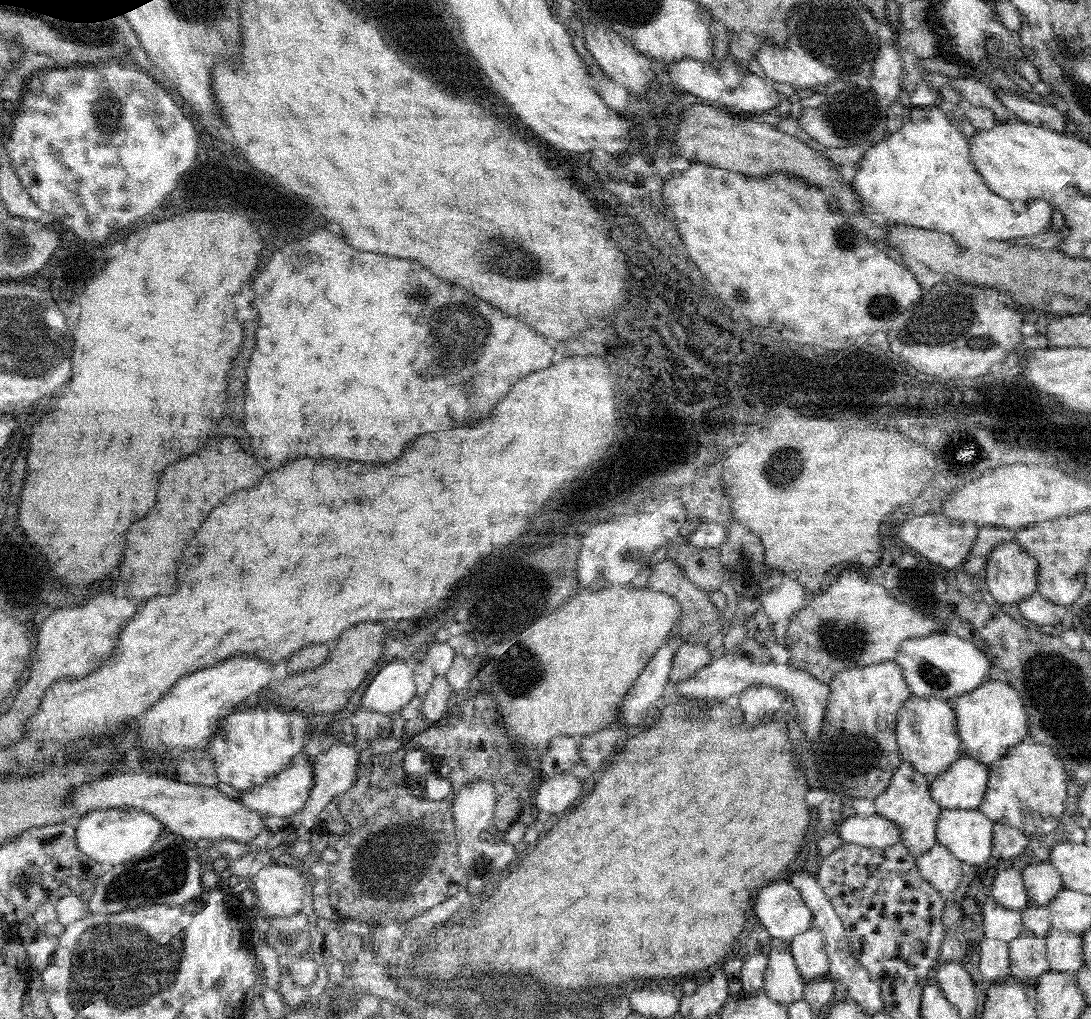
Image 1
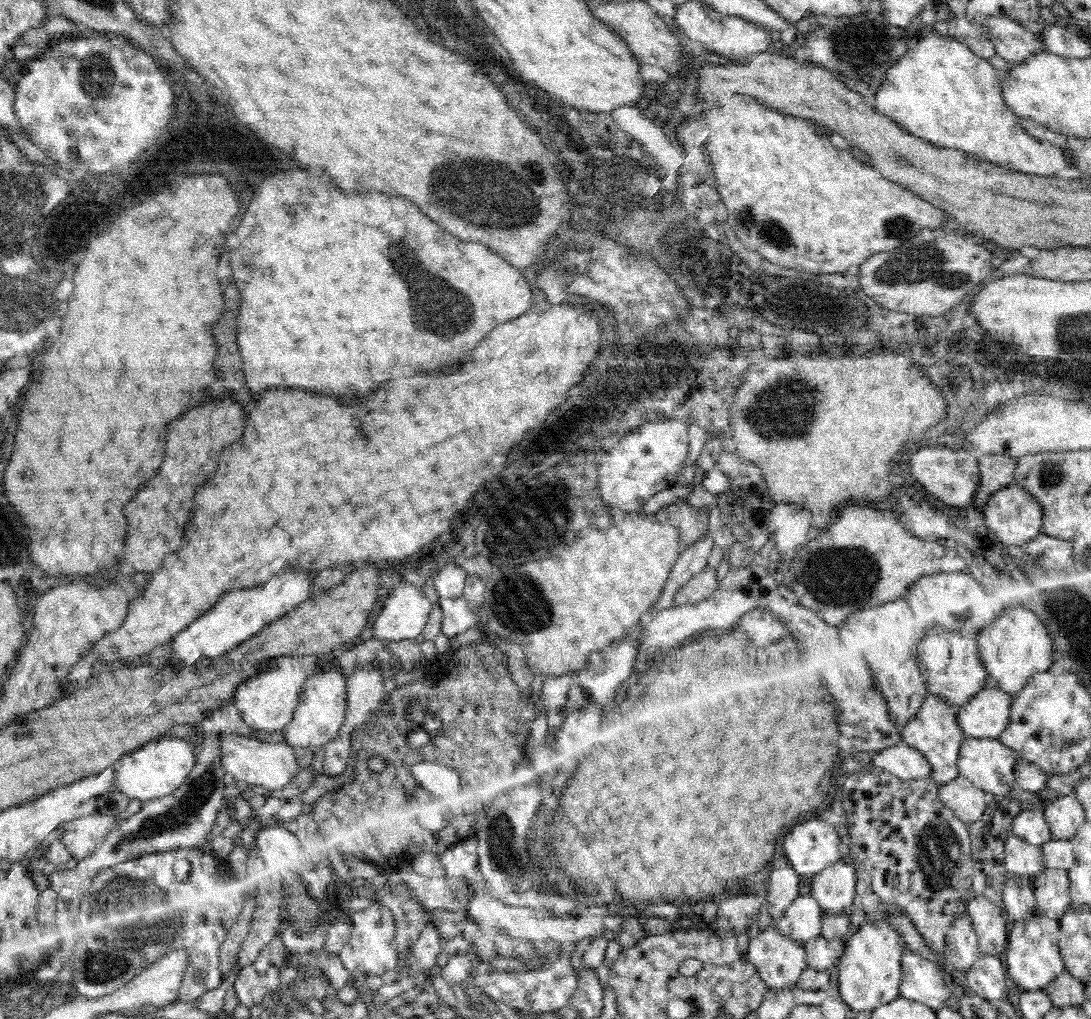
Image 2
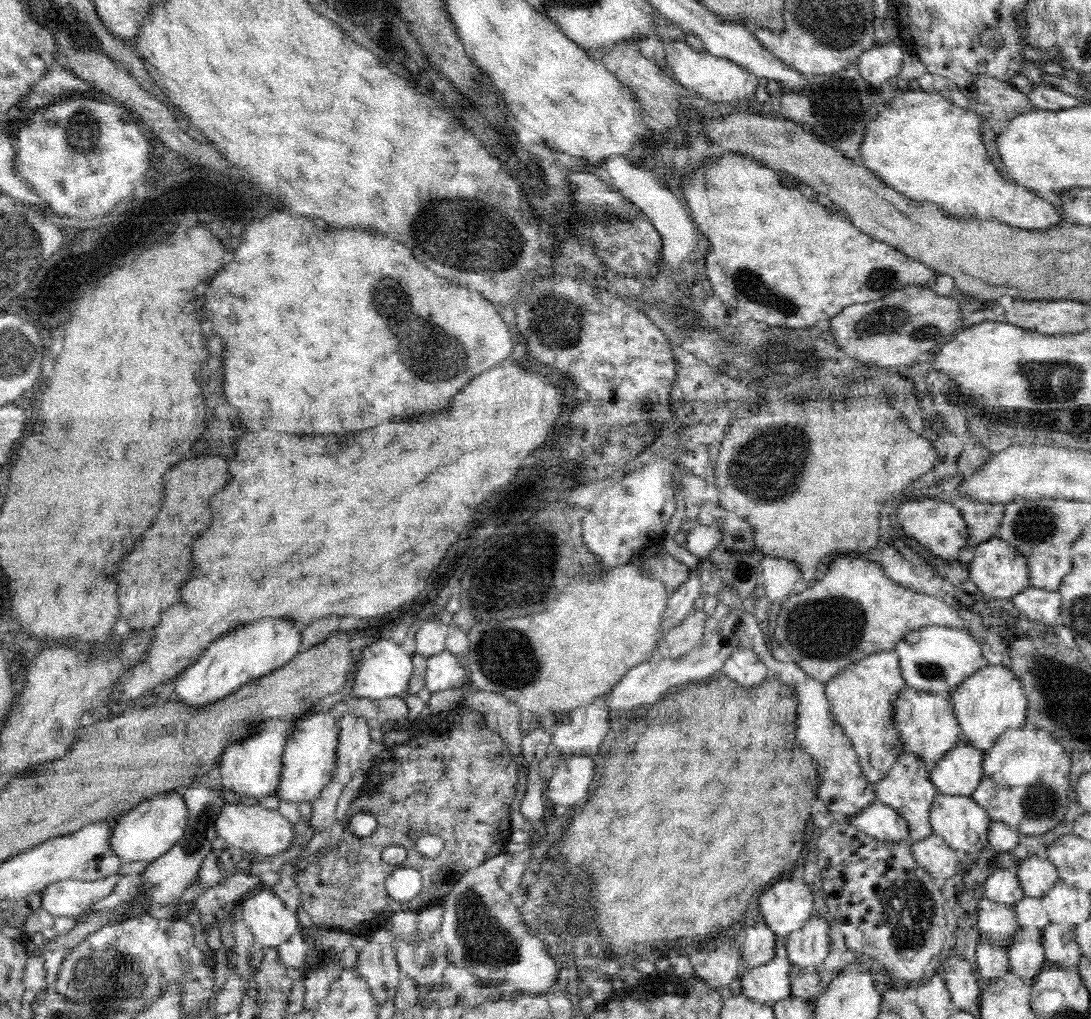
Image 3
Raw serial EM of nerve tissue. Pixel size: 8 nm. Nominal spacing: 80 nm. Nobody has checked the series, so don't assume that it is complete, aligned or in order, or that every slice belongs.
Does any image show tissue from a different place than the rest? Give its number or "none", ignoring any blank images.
none

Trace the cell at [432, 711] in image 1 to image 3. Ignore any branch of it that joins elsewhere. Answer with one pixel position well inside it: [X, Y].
[444, 671]

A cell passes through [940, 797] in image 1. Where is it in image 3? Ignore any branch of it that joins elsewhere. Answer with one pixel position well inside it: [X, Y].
[959, 772]

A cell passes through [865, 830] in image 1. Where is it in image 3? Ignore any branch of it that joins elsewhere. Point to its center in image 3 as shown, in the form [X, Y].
[881, 821]

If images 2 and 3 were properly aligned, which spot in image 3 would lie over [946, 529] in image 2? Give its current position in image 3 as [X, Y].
[928, 582]

